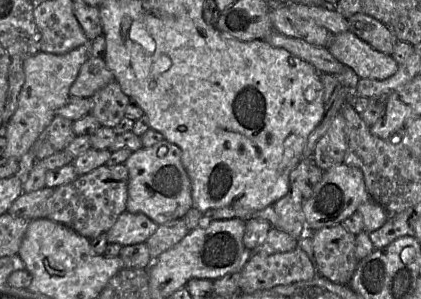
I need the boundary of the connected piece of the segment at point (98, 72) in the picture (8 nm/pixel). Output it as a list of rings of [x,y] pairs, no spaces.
[[[89,56],[70,87],[70,97],[90,98],[113,80],[114,75],[106,67],[104,59]]]

